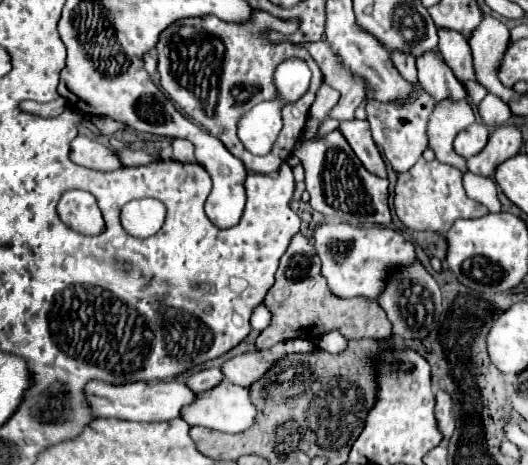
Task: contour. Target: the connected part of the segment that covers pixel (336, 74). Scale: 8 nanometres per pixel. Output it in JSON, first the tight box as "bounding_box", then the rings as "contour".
{"bounding_box":[298,40,366,122],"contour":[[[322,40],[320,42],[304,42],[304,44],[298,44],[298,46],[306,48],[312,54],[316,64],[324,72],[326,84],[340,92],[340,100],[330,110],[328,118],[334,118],[334,120],[340,120],[340,122],[342,120],[352,120],[354,110],[366,98],[366,94],[364,94],[366,88],[362,88],[362,80],[354,78],[354,74],[338,60],[338,56],[332,54],[328,42],[322,42]]]}

